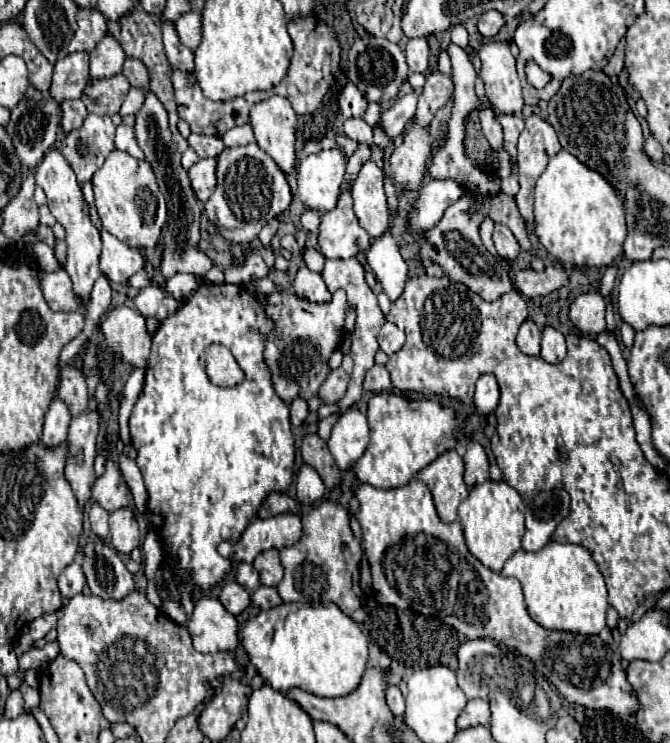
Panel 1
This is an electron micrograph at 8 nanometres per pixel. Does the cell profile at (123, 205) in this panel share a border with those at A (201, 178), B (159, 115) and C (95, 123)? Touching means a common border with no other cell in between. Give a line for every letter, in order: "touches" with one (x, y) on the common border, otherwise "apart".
A: apart
B: touches (155, 178)
C: touches (103, 163)

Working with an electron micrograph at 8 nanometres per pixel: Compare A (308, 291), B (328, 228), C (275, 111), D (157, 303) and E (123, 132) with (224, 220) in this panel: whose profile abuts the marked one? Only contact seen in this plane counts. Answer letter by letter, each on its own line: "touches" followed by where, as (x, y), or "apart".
A: apart
B: apart
C: touches (270, 158)
D: apart
E: apart

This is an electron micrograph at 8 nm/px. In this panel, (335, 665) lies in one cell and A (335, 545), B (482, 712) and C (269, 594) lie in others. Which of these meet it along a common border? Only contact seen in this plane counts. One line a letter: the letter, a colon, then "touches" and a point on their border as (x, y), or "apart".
A: touches (319, 604)
B: apart
C: touches (272, 607)

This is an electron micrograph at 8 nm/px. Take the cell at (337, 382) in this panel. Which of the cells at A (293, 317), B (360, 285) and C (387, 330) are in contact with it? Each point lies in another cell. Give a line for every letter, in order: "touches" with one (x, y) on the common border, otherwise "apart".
A: touches (322, 382)
B: touches (350, 376)
C: apart

